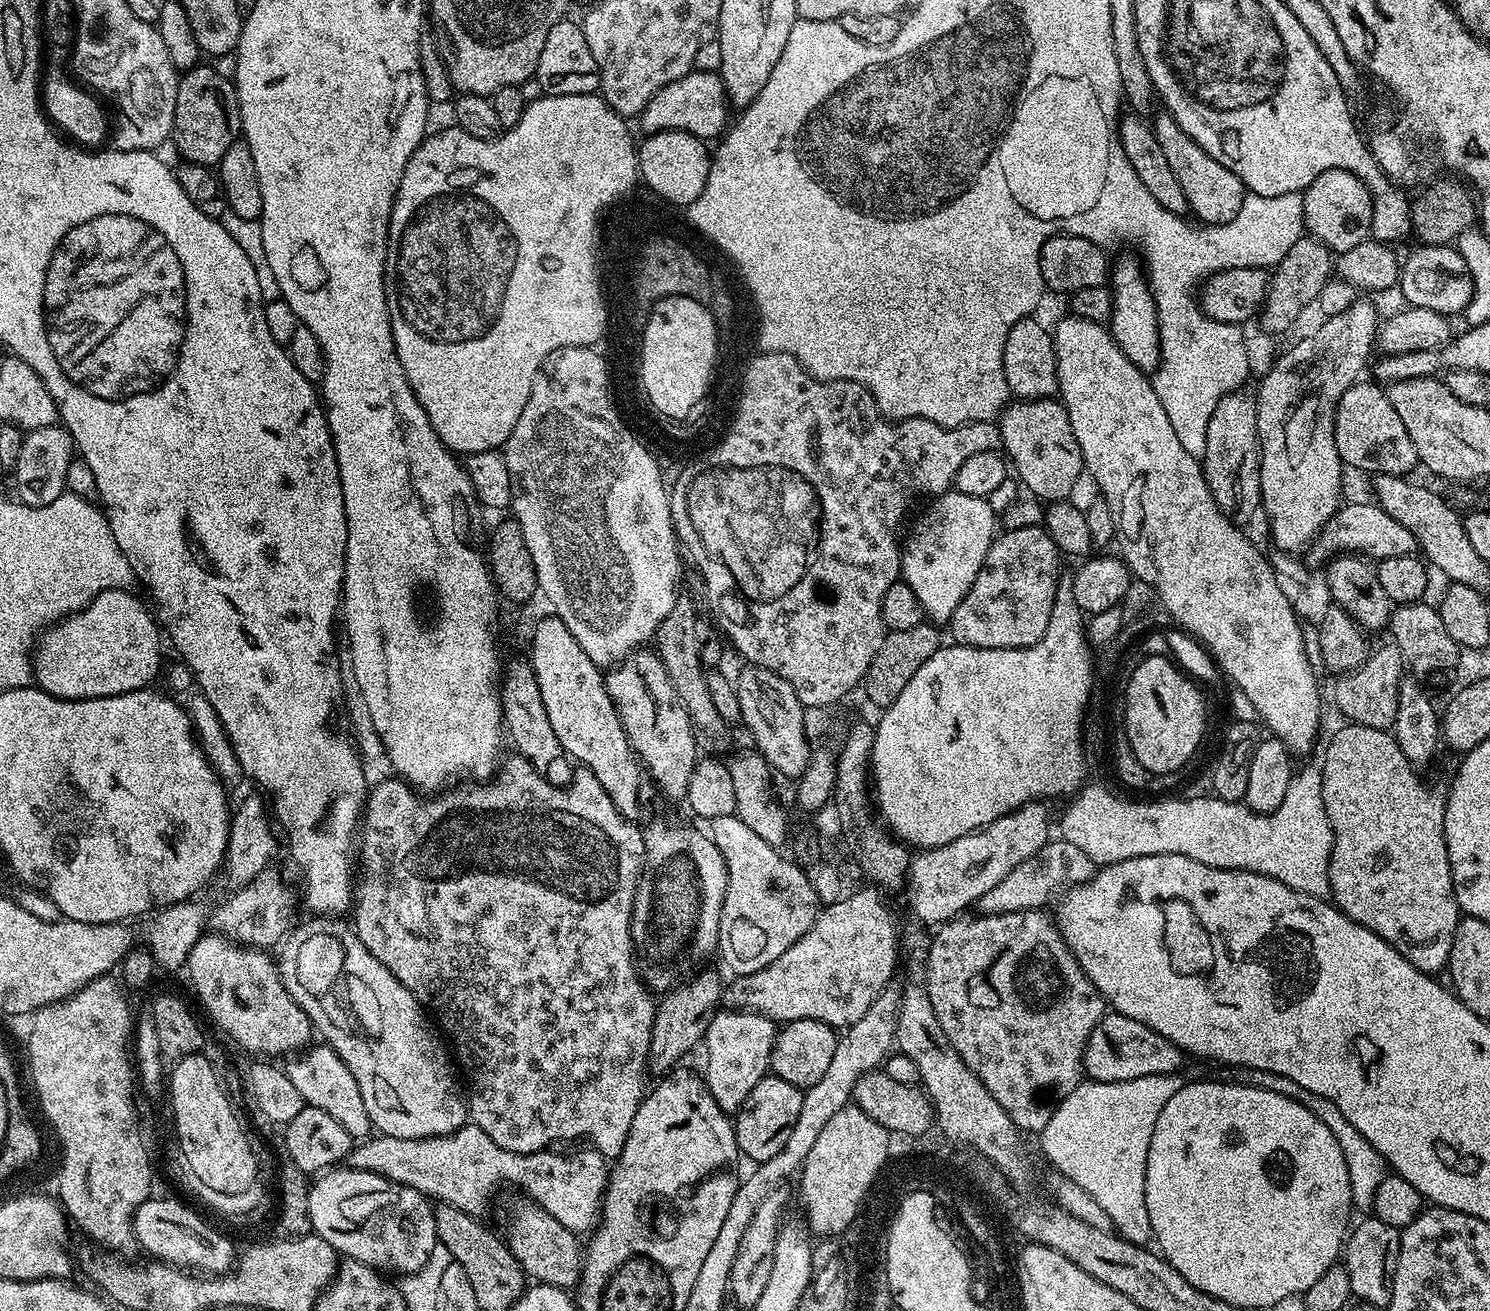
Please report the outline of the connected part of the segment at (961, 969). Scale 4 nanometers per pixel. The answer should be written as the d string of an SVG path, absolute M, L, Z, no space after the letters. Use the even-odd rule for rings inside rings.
M1033 910L1012 913L998 913L993 916L977 915L977 920L964 920L957 918L948 923L939 925L935 929L928 946L928 958L926 961L926 987L930 994L930 1006L934 1006L934 1014L938 1014L938 1022L942 1022L942 1030L946 1030L946 1038L958 1050L962 1062L970 1066L970 1070L994 1094L998 1106L1010 1114L1010 1118L1016 1123L1021 1133L1039 1134L1044 1131L1046 1122L1054 1118L1054 1110L1064 1101L1069 1094L1082 1083L1084 1072L1084 1046L1087 1044L1094 1026L1106 1015L1106 1001L1100 995L1100 991L1092 985L1090 978L1082 970L1082 966L1074 958L1074 954L1068 950L1060 936L1055 919L1046 914L1044 910Z

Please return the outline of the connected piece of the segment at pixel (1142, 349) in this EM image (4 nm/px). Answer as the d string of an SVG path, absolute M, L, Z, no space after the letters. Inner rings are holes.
M1124 260L1113 267L1110 274L1110 295L1112 313L1108 329L1116 345L1136 366L1145 372L1155 371L1160 362L1160 331L1157 328L1157 308L1153 301L1152 289L1141 265Z

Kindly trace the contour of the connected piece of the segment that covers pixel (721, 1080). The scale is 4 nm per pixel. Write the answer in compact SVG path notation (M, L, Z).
M720 1010L713 1015L702 1041L702 1049L704 1048L702 1079L704 1087L708 1089L709 1094L714 1098L714 1102L723 1112L729 1114L739 1112L740 1107L746 1102L746 1098L750 1098L750 1090L754 1090L754 1086L758 1086L761 1078L769 1075L772 1048L775 1046L777 1033L777 1025L768 1017L760 1016L756 1012Z

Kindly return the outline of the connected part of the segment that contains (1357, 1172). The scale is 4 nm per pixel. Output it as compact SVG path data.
M1250 1068L1247 1069L1246 1075L1248 1075L1246 1077L1247 1083L1251 1087L1270 1090L1272 1093L1282 1094L1283 1097L1298 1101L1300 1105L1306 1106L1311 1113L1315 1114L1320 1121L1325 1122L1330 1132L1338 1138L1343 1157L1346 1158L1347 1173L1350 1174L1353 1207L1357 1211L1369 1211L1374 1205L1375 1192L1388 1174L1387 1161L1384 1156L1377 1152L1377 1148L1354 1129L1353 1124L1342 1114L1342 1110L1325 1095L1306 1090L1304 1086L1299 1086L1298 1082L1294 1082L1288 1075L1274 1074L1273 1071Z

